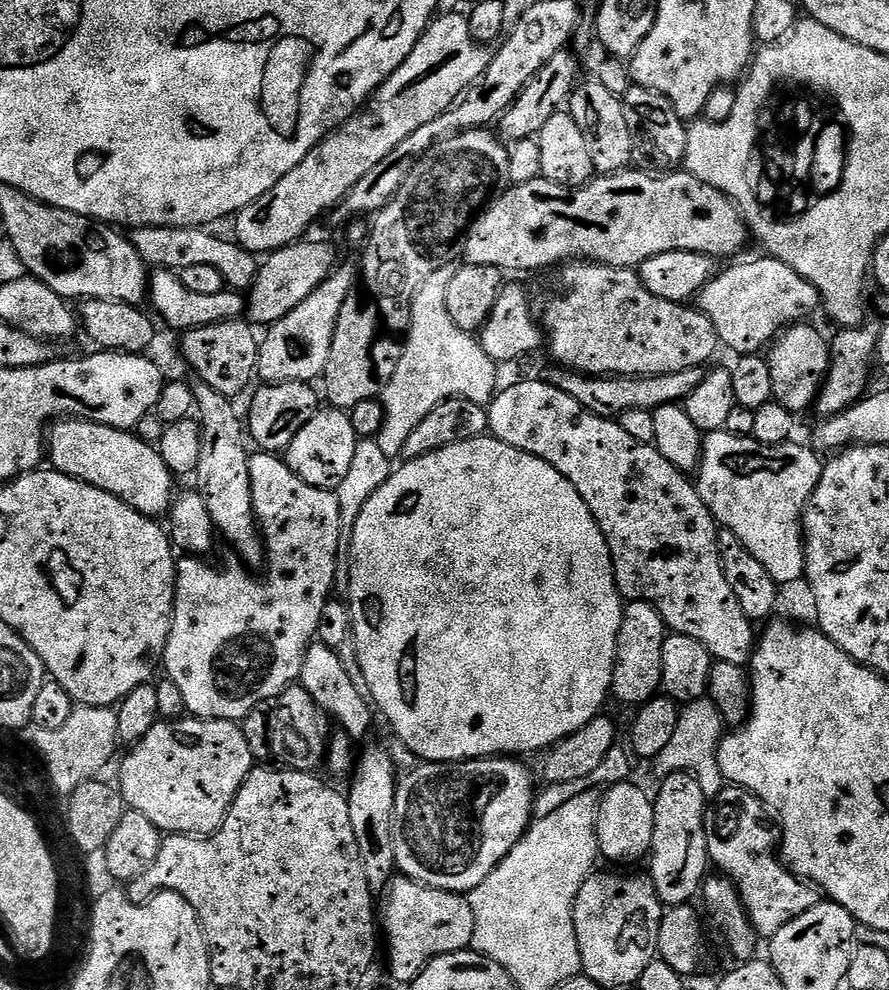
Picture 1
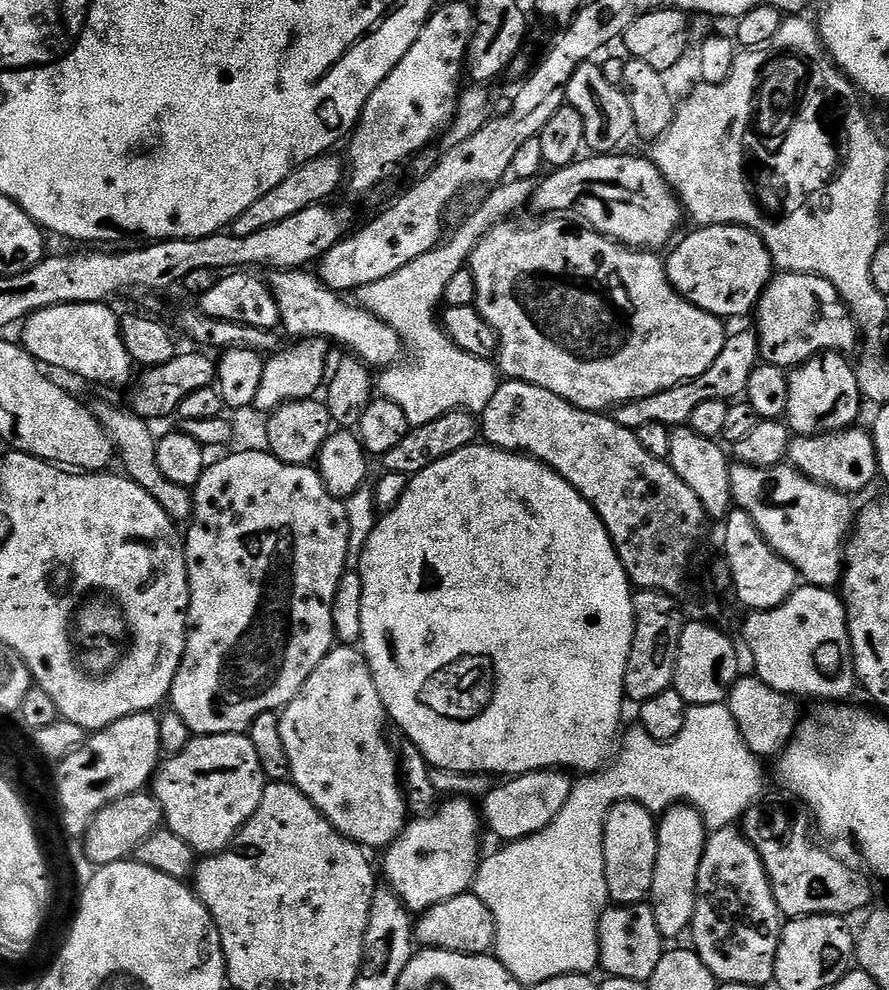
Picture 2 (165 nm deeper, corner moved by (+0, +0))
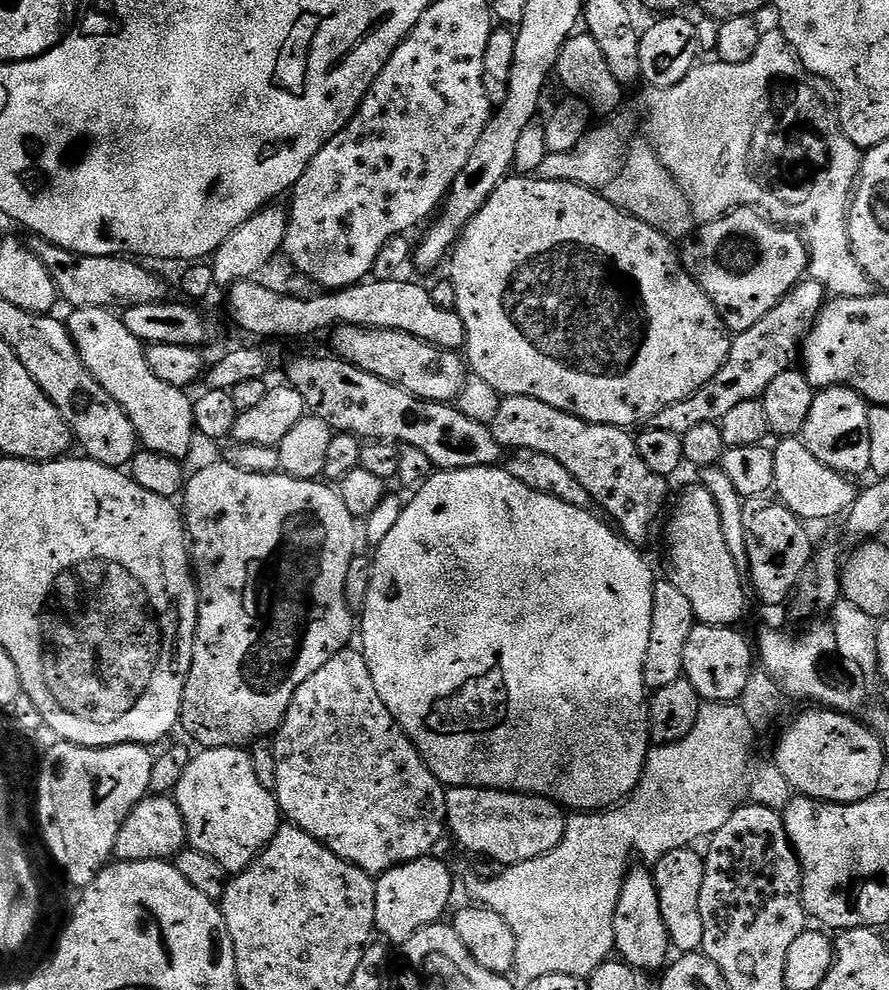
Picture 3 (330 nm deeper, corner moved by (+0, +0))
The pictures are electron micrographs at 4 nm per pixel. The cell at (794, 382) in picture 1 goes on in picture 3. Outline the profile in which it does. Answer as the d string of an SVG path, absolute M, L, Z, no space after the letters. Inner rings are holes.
M821 388L810 406L810 415L802 433L804 445L826 466L843 476L857 478L870 469L870 405L853 388Z

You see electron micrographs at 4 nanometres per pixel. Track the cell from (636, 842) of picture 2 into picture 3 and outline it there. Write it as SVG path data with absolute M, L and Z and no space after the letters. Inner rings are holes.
M639 866L633 867L624 879L622 894L618 894L618 906L614 910L614 938L619 959L632 969L659 973L665 967L670 953L668 931L662 922L656 877L649 869L647 872Z

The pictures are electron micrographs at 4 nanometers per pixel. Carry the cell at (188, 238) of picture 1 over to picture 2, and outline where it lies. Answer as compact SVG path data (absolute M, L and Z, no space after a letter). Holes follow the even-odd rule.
M303 268L267 273L266 283L274 294L274 302L278 302L283 331L288 331L292 338L319 338L333 345L341 344L353 352L350 353L357 361L372 370L393 367L402 356L398 333L373 312L355 303L347 304L341 293L330 290L320 281L319 275L312 273L311 276L310 273Z

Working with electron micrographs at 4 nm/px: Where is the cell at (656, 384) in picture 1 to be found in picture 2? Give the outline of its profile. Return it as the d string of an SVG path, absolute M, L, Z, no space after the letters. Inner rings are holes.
M755 331L736 332L725 339L722 354L718 354L714 366L706 370L706 374L698 374L698 378L687 380L685 384L674 386L670 390L662 390L658 394L650 394L650 398L638 398L634 402L626 402L615 409L614 418L618 426L633 430L647 426L650 422L662 422L667 428L678 428L687 425L690 414L702 402L736 402L747 393L750 374L754 374L756 365L761 363L760 342Z

